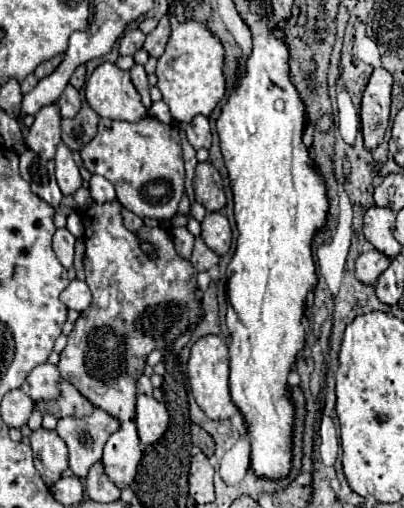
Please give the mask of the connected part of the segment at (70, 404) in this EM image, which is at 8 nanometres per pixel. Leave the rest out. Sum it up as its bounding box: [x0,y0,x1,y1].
[35,380,95,418]

